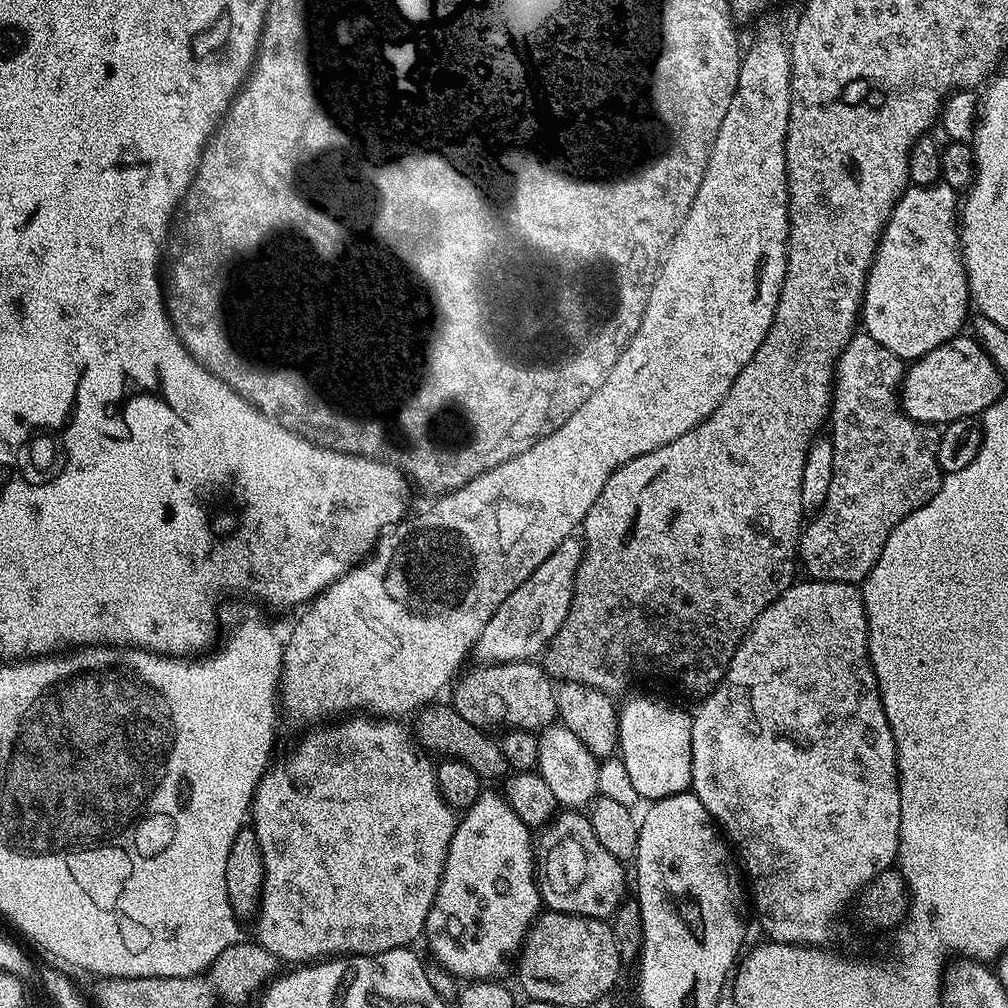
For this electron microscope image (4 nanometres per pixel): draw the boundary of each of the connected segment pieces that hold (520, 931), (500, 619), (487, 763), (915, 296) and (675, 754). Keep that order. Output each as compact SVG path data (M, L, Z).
M481 791L478 799L459 817L446 854L438 894L424 923L424 936L432 951L431 959L460 982L499 981L504 978L500 976L506 975L511 968L513 971L524 937L541 911L540 887L536 885L533 833L522 822L522 818L510 810L499 791Z
M579 539L564 540L518 590L514 590L498 606L494 618L486 622L482 634L477 638L474 656L480 664L505 664L515 660L531 661L539 657L548 643L558 634L572 601L572 587L576 581L576 571L584 553L584 545Z
M433 702L419 709L415 717L417 718L416 724L414 723L415 735L423 741L427 751L436 758L464 760L466 766L470 766L470 770L474 770L485 781L496 779L499 781L510 768L506 755L503 754L501 741L496 736L495 738L487 736L489 733L485 729L466 722L466 718L462 718L462 714L458 714L447 703L440 703Z
M943 182L926 188L909 187L894 206L888 224L880 235L880 243L876 245L876 257L864 287L863 331L901 360L911 362L930 354L930 350L942 346L950 338L961 335L970 320L968 308L970 312L968 275L960 251L957 189Z
M636 696L618 708L618 757L624 763L628 784L648 802L689 791L692 782L692 717L686 711L667 704Z

